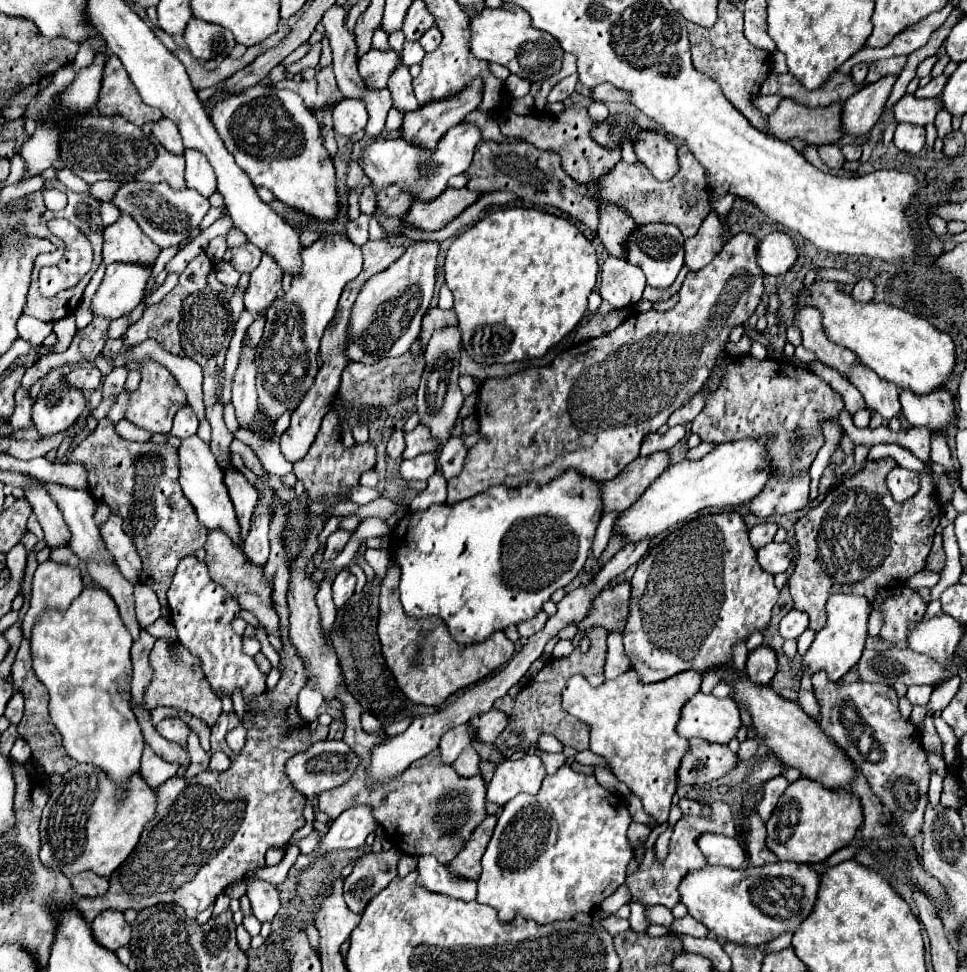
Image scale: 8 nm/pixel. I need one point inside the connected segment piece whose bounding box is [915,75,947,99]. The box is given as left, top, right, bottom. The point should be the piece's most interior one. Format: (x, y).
(933, 89)

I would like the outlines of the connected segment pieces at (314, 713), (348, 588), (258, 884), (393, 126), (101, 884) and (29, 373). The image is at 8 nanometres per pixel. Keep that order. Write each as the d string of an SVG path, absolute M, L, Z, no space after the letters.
M307 683L301 691L299 691L299 703L297 703L297 711L299 711L299 717L305 721L305 723L311 723L319 717L319 707L323 703L323 695L311 685Z
M349 569L339 571L337 577L333 579L333 601L337 609L341 609L347 603L347 599L353 595L353 589L355 589L355 575L351 575Z
M249 877L247 879L247 897L251 901L253 907L253 915L263 923L263 921L271 921L279 907L281 907L281 899L279 899L279 891L275 885L257 879L257 877Z
M391 108L386 119L385 128L388 131L398 130L401 127L403 114L395 108Z
M83 871L71 879L71 887L79 897L97 897L97 895L103 895L107 891L109 879L99 877L91 871Z
M39 360L36 362L35 365L33 365L30 368L26 369L26 372L23 376L21 385L23 387L27 387L27 389L30 389L31 386L41 377L45 376L47 373L45 373L45 371L41 371L41 369L39 369L39 367L37 367L37 365L39 365Z

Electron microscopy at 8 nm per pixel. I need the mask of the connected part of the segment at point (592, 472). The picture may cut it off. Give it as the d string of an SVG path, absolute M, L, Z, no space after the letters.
M737 233L731 237L731 241L727 241L723 245L723 249L719 251L719 255L709 263L705 265L703 269L699 271L689 271L685 281L683 281L683 287L681 287L681 301L669 309L669 311L647 311L647 313L633 313L631 317L627 317L627 321L623 321L623 325L619 325L615 331L611 331L609 335L605 337L597 337L597 339L591 339L591 341L585 341L585 343L579 343L571 349L567 349L563 355L555 357L555 361L547 367L537 367L537 369L525 369L525 371L519 371L507 379L485 379L481 383L481 389L479 389L479 431L483 435L483 441L479 441L477 445L473 445L467 453L467 459L465 459L465 467L461 471L459 477L455 477L455 481L451 479L449 483L449 493L447 493L447 503L453 505L453 503L459 503L463 499L469 499L471 495L477 495L477 493L483 493L485 489L493 487L493 485L505 485L509 489L517 489L521 485L525 485L527 481L529 483L537 483L537 485L545 485L549 483L551 479L559 477L561 473L565 473L567 469L575 469L577 473L581 473L583 477L591 477L593 481L607 481L615 475L621 473L621 469L627 467L627 463L631 463L633 459L639 457L639 447L641 447L641 441L649 435L649 433L655 433L663 423L667 423L669 415L679 409L681 405L685 405L701 387L703 383L707 381L709 377L709 371L711 367L715 365L715 359L719 353L723 353L723 347L729 339L729 333L735 325L741 325L745 323L751 313L755 311L755 307L759 305L761 301L761 295L763 295L763 279L765 275L761 273L759 265L757 265L757 259L755 259L755 253L757 253L757 237L755 235L749 235L749 233Z

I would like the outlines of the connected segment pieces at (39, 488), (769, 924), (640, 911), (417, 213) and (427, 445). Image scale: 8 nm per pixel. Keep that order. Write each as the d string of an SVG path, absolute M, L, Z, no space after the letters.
M27 485L25 499L31 503L33 513L37 515L43 531L45 531L45 541L49 547L63 547L69 543L69 529L63 521L63 515L59 513L55 501L47 497L47 489L43 485Z
M705 833L699 837L699 849L707 857L709 865L689 873L681 881L681 903L685 903L691 917L701 921L719 939L733 941L743 947L759 947L783 933L795 933L799 923L807 919L811 909L815 907L821 875L809 865L769 863L761 867L747 865L745 869L741 869L747 863L747 855L739 841L713 833Z
M631 899L631 917L629 917L629 921L631 921L631 929L633 931L645 931L647 929L647 919L645 919L645 905L643 903L639 903L639 901L633 901Z
M447 187L435 201L431 203L413 203L405 213L403 221L417 231L439 231L449 221L453 221L465 207L469 207L479 195L469 189L453 189Z
M417 425L411 433L405 433L405 451L403 451L403 459L413 459L421 453L429 453L435 449L435 443L431 441L429 429L425 425Z

